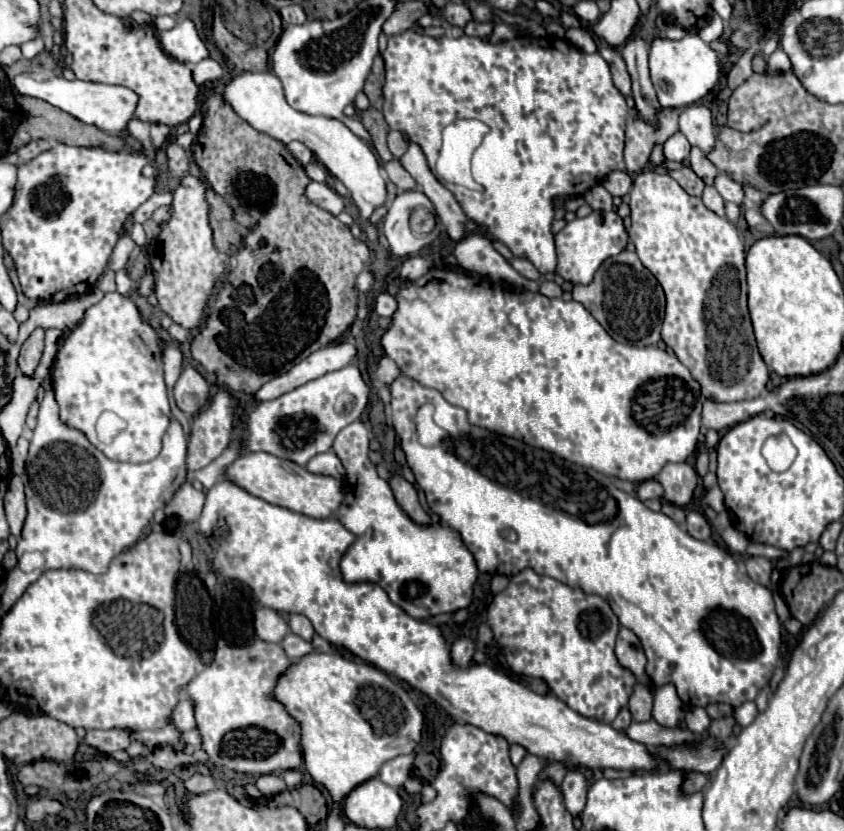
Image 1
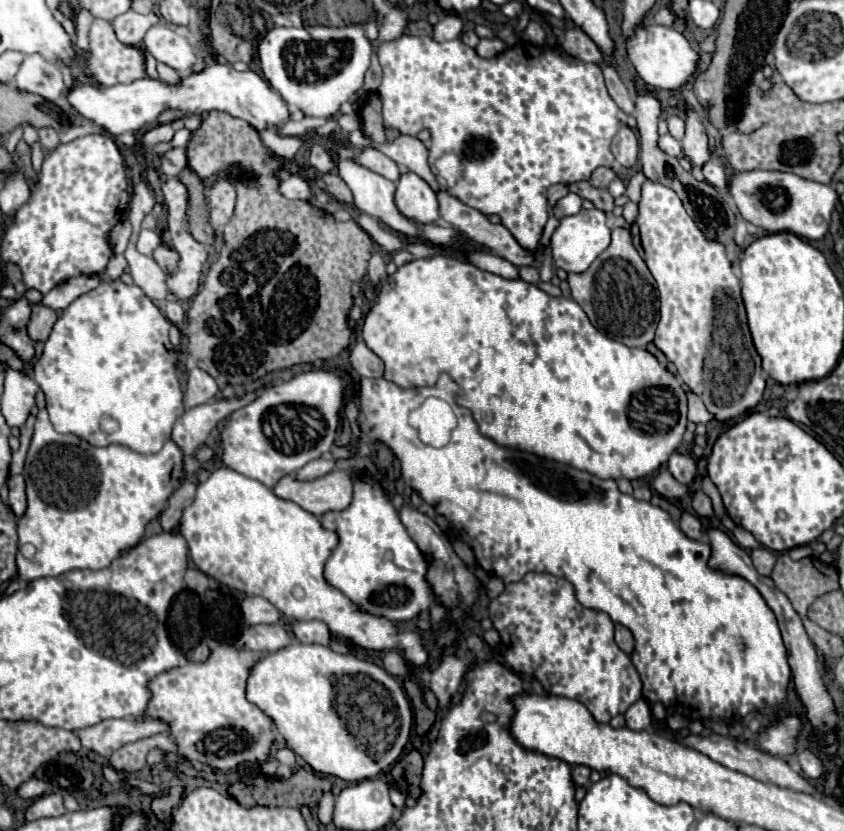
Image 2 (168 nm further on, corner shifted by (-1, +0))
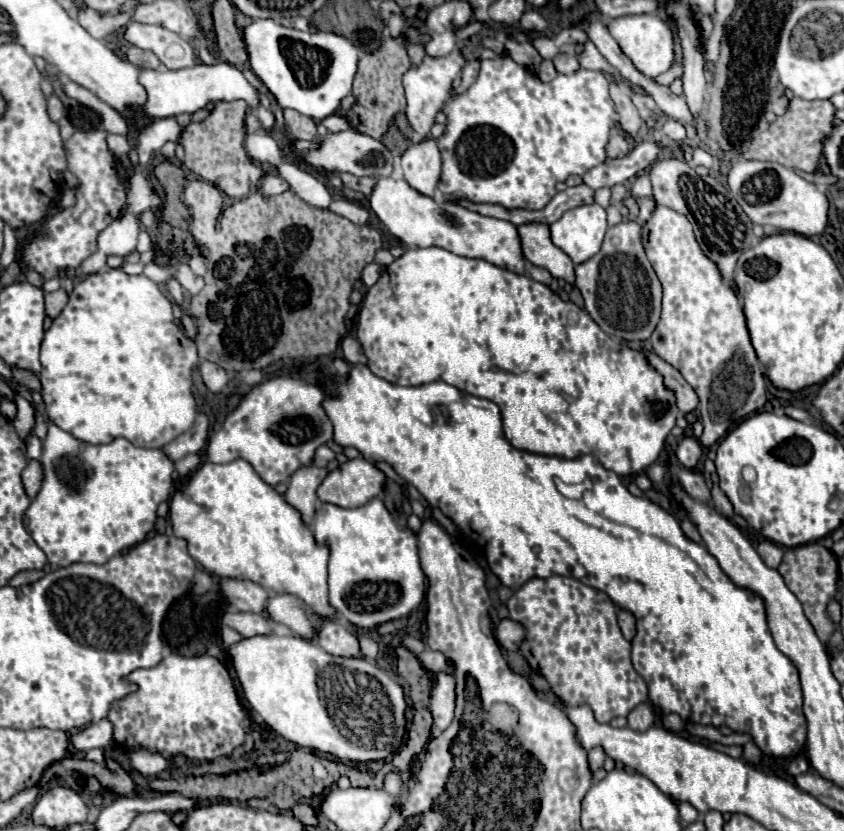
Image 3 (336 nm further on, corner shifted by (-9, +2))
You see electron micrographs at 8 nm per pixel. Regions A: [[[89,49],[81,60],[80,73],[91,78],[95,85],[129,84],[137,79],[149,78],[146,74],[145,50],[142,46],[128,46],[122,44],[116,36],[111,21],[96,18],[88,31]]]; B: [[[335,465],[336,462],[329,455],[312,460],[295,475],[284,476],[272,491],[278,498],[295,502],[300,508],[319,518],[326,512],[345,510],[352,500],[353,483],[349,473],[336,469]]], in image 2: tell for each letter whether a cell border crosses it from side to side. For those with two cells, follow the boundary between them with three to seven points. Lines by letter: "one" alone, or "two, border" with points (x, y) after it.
A: one
B: two, border (335, 469), (314, 479), (303, 480), (294, 477)

